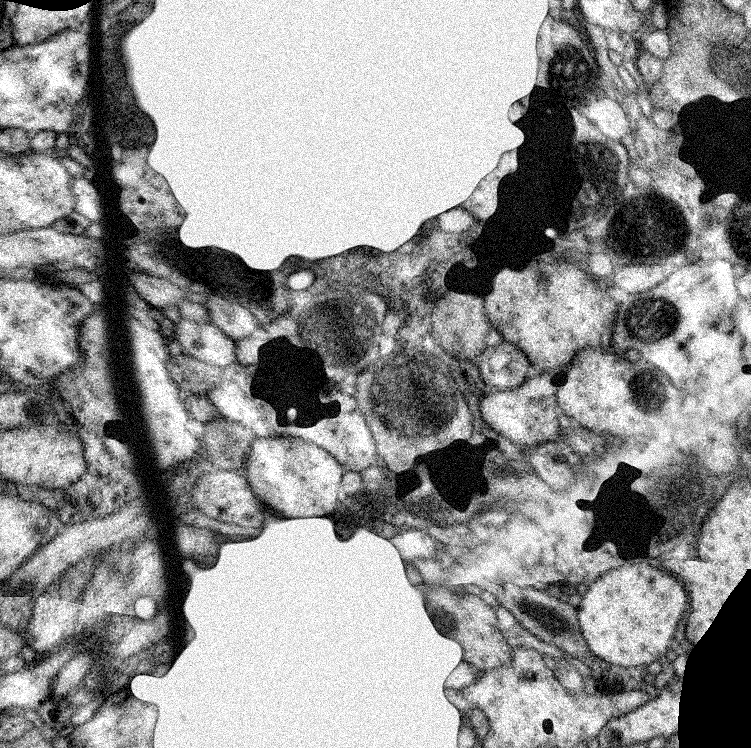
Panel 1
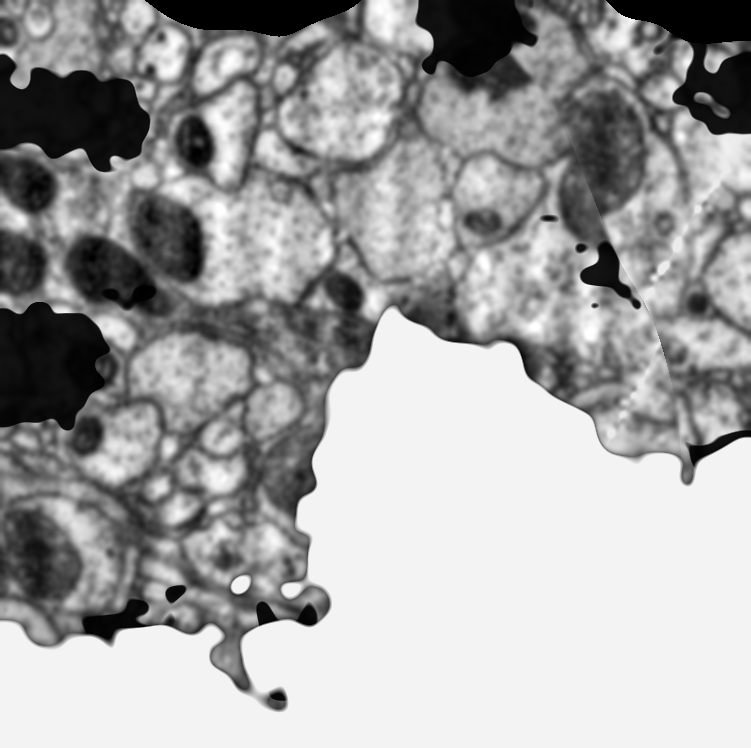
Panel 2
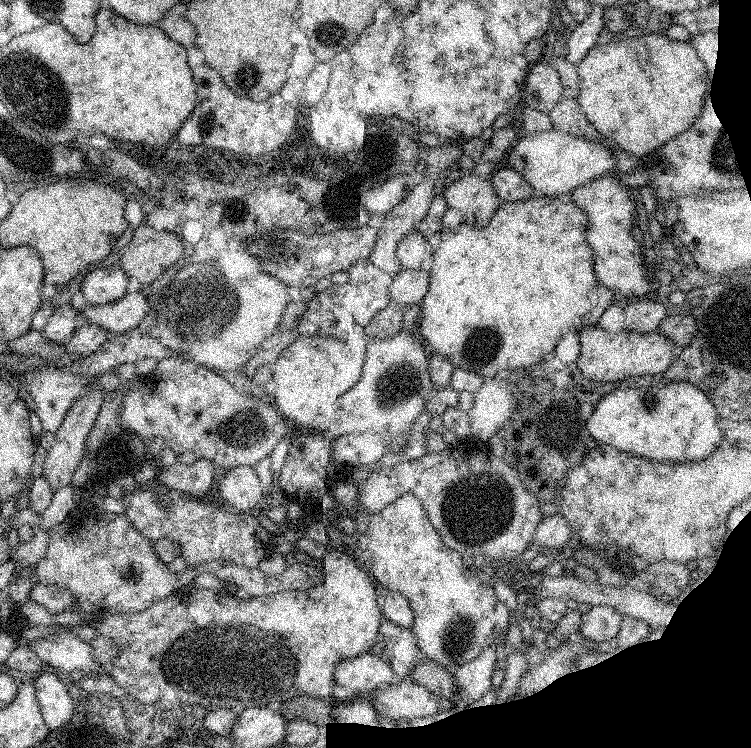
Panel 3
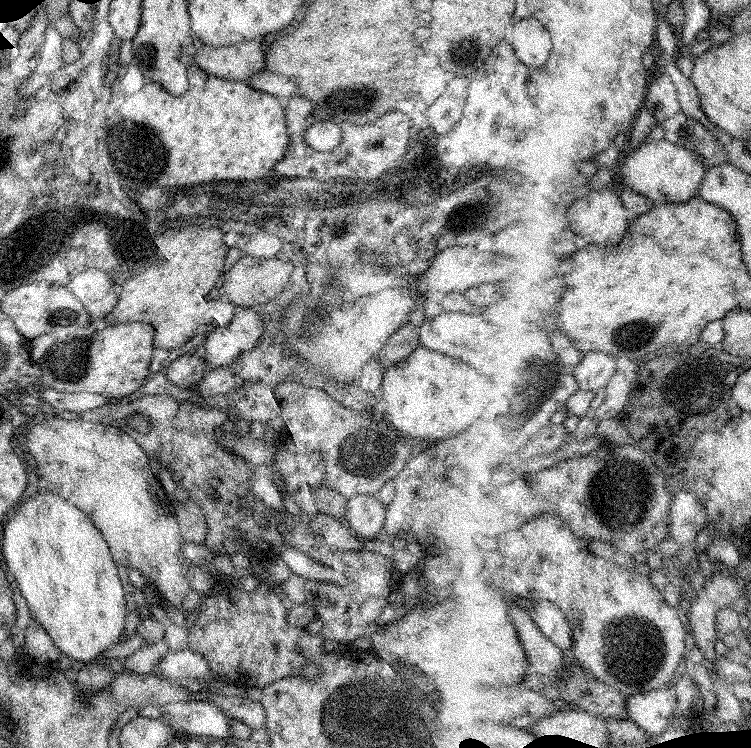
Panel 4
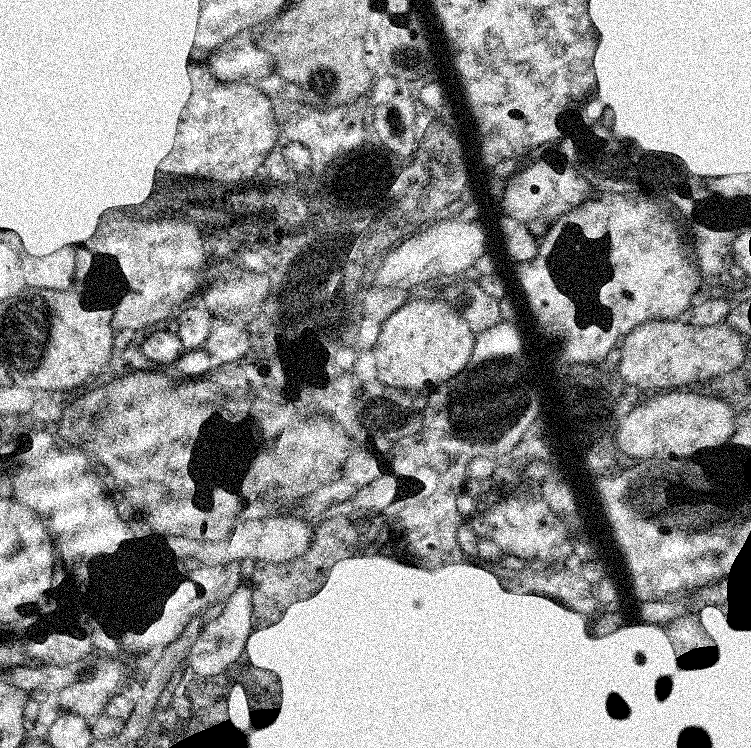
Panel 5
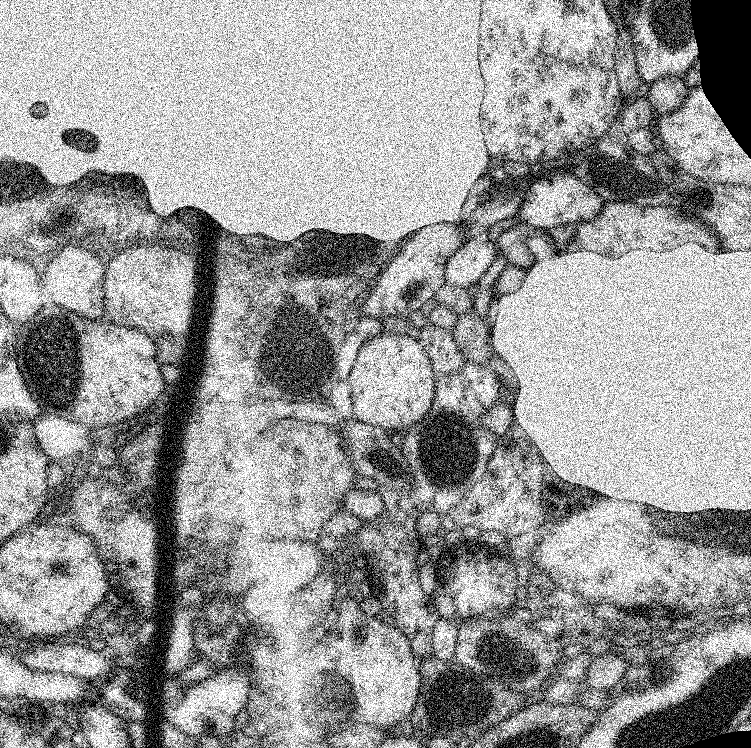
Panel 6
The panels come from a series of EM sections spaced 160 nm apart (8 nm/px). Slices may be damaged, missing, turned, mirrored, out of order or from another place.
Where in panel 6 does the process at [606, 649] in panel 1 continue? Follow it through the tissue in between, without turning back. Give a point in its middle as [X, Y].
[46, 584]

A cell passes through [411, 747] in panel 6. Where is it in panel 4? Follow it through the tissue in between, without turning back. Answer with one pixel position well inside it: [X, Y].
[570, 730]

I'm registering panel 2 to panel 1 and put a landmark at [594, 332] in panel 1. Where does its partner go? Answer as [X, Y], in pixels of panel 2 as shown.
[142, 391]

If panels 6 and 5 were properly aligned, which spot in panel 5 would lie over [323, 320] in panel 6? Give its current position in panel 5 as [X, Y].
[354, 267]

